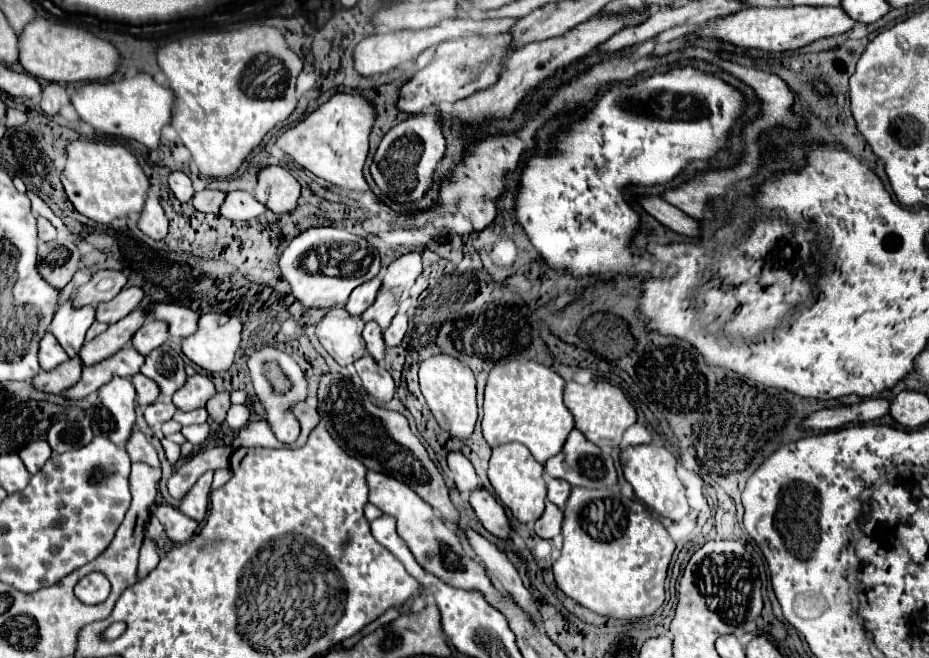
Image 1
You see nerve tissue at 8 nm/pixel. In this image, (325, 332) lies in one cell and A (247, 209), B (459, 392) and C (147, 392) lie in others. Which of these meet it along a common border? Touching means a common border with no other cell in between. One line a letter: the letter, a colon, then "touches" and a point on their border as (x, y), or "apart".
A: apart
B: apart
C: apart

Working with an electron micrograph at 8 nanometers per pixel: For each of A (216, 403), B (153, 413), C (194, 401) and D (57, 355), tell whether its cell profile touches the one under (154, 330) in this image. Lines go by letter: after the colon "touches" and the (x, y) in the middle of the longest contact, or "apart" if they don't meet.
A: apart
B: apart
C: apart
D: apart

